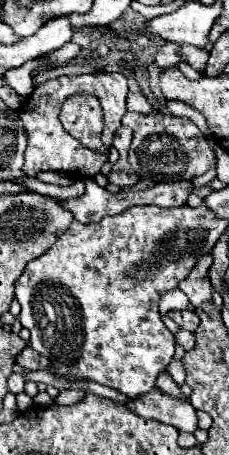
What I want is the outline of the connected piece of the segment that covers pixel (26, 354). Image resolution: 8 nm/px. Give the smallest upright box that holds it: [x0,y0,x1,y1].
[16,345,50,371]

